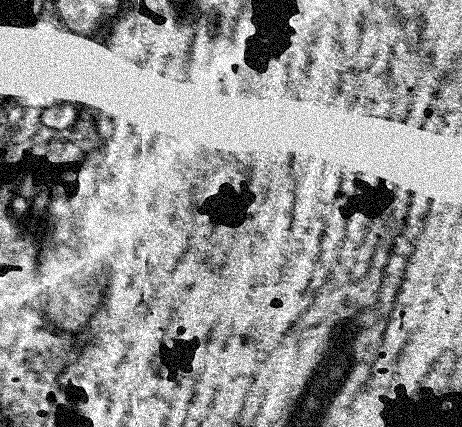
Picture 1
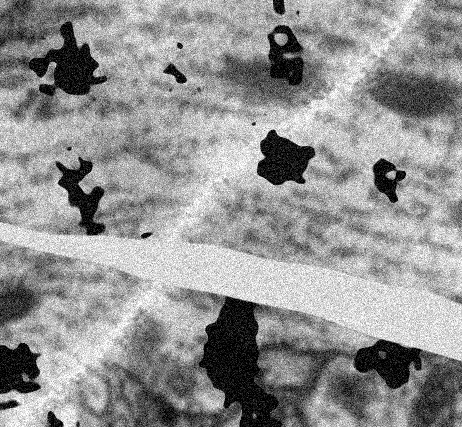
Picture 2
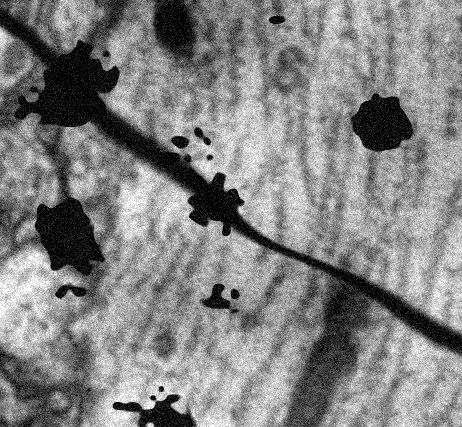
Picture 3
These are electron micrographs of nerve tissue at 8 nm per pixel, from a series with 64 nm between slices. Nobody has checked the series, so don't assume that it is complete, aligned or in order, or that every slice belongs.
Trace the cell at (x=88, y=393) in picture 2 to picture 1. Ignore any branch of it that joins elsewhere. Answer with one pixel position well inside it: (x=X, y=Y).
(x=60, y=117)

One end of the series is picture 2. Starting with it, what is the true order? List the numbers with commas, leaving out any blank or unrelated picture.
2, 3, 1

